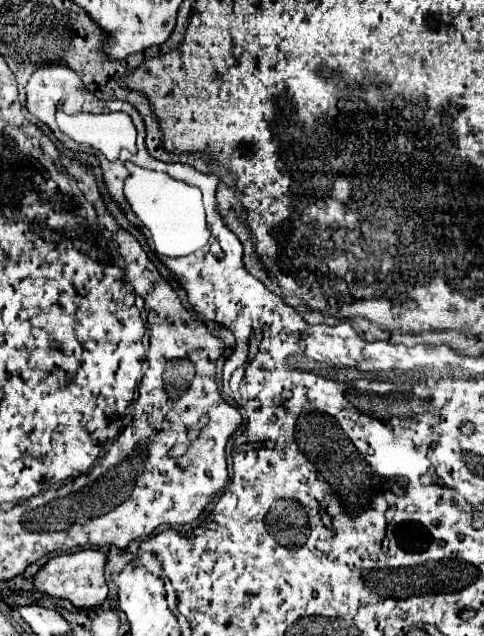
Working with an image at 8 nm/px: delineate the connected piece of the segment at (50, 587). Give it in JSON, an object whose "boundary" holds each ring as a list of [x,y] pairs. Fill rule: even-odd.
{"boundary":[[[82,550],[74,554],[64,554],[49,560],[34,576],[34,586],[52,598],[72,602],[78,608],[100,606],[108,598],[108,586],[104,578],[106,554],[100,550]]]}

